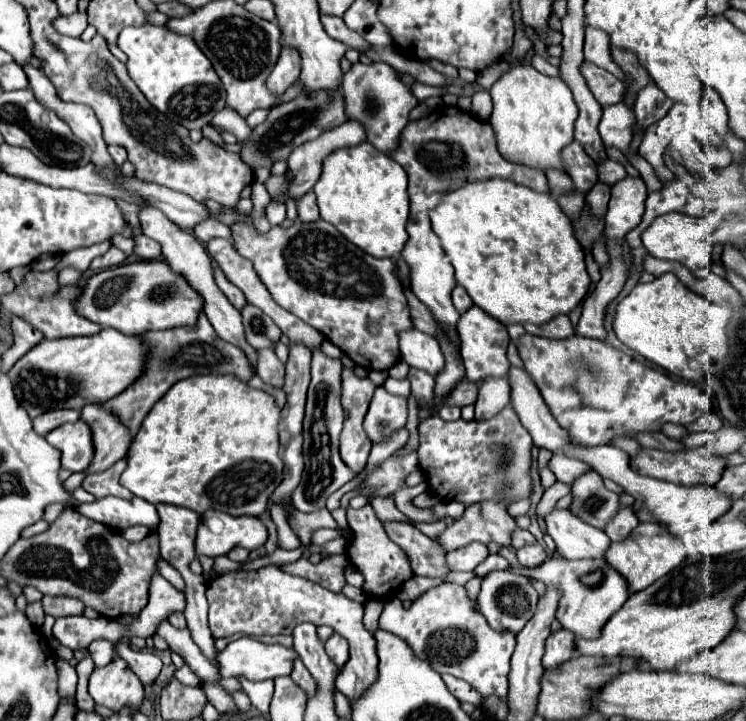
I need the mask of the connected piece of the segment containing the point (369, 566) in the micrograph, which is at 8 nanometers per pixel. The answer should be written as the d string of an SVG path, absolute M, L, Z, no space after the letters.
M365 505L361 509L353 509L349 507L347 509L347 521L349 521L349 527L353 531L353 539L349 543L349 549L347 549L347 557L351 561L351 565L363 573L365 577L365 583L363 583L363 591L365 595L369 597L377 597L377 599L389 599L397 593L397 589L409 579L413 577L413 571L409 567L409 559L407 555L401 551L399 545L395 545L385 529L383 529L383 523L375 517L375 511L371 505Z

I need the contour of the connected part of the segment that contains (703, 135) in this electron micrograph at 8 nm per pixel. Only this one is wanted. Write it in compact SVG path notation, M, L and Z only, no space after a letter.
M705 87L701 101L701 121L697 125L697 141L701 145L723 147L727 133L727 109L713 87Z

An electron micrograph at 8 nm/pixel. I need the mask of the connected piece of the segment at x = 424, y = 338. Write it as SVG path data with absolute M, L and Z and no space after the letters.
M417 329L403 331L399 335L399 345L401 345L403 361L407 361L415 369L427 371L429 375L437 377L439 371L445 367L443 351L437 339L431 335L425 335Z

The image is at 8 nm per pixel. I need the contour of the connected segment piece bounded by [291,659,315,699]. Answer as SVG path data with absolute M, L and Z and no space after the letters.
M301 659L295 661L291 679L293 679L299 687L303 687L303 691L307 691L307 699L311 699L311 695L315 695L315 679L313 679L313 675L307 671L307 667L301 663Z

